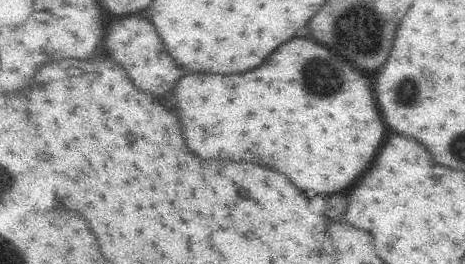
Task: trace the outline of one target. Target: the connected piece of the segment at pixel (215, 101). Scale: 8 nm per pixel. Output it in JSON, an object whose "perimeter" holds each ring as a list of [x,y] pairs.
{"perimeter":[[[297,37],[297,39],[289,41],[287,45],[277,49],[277,53],[273,53],[263,65],[259,65],[259,69],[253,69],[245,75],[231,75],[231,77],[227,77],[227,75],[189,75],[189,77],[183,77],[175,85],[173,95],[177,99],[175,109],[177,109],[179,121],[181,121],[181,135],[183,135],[185,145],[189,147],[191,153],[199,155],[205,161],[209,161],[209,159],[247,161],[247,163],[255,163],[261,167],[275,169],[275,171],[281,171],[301,191],[315,191],[317,195],[333,195],[333,193],[341,193],[343,189],[349,189],[363,175],[363,169],[367,169],[367,165],[371,165],[375,149],[379,143],[383,143],[383,137],[385,137],[385,127],[383,127],[373,91],[371,91],[371,79],[311,39],[299,39]]]}

